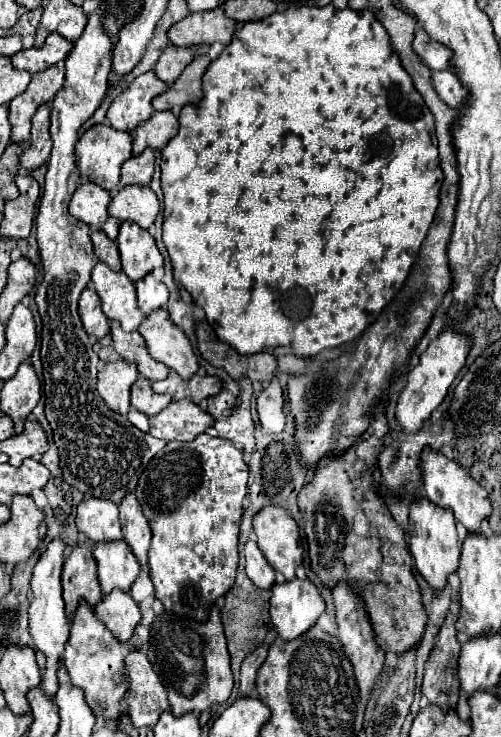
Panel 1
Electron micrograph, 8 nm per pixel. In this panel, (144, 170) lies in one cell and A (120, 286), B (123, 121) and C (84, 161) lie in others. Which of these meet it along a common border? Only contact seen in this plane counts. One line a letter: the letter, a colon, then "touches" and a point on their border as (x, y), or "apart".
A: apart
B: apart
C: touches (120, 169)

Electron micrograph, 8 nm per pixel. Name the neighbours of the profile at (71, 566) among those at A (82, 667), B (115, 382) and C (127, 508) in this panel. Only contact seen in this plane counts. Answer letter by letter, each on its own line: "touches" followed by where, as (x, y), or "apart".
A: touches (78, 604)
B: apart
C: apart

